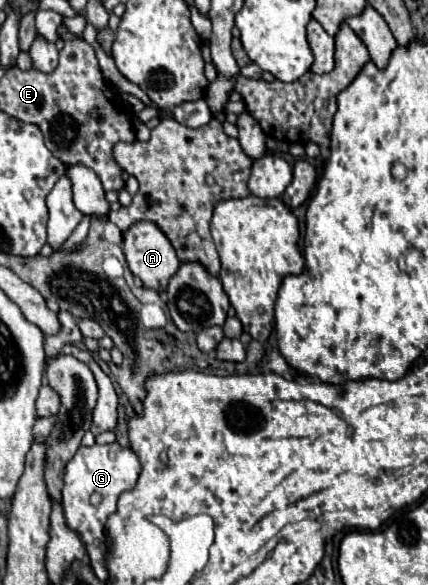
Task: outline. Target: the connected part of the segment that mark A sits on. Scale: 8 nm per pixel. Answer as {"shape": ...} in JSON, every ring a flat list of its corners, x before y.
{"shape":[[139,221,137,225,133,225,133,229,129,229,129,233,123,235,121,247,123,247,123,253,125,253,131,273,143,281,143,287,159,291,159,293,167,291,167,285,169,285,171,277,177,273,177,269,181,267,181,261,177,259,173,245,157,229,157,225,153,225,149,221]]}

